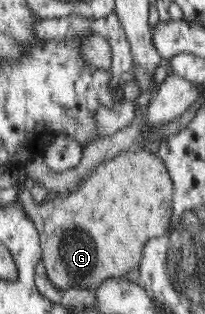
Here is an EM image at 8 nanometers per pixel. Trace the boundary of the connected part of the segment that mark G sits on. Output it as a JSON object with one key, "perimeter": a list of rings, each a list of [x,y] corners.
{"perimeter":[[[154,149],[122,152],[96,166],[81,186],[68,196],[58,197],[51,194],[40,204],[35,204],[29,190],[25,190],[25,180],[25,177],[18,178],[20,192],[16,202],[37,228],[42,247],[41,261],[50,284],[58,290],[68,290],[72,286],[96,289],[102,286],[106,279],[121,278],[128,271],[139,268],[142,250],[150,238],[168,233],[174,182]]]}

